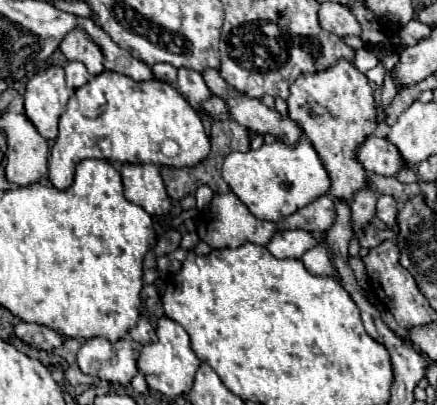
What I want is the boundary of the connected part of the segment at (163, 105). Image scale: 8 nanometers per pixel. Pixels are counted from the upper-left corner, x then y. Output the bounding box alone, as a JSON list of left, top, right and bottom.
[48,71,210,189]

